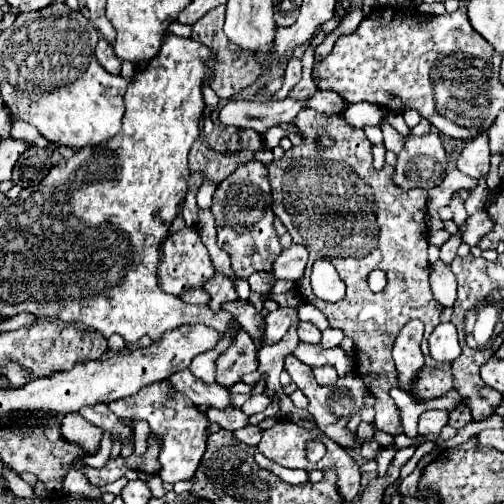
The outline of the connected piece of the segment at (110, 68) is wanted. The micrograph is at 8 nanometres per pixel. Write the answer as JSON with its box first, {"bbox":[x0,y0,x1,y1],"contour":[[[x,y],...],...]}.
{"bbox":[96,38,120,74],"contour":[[[100,38],[98,46],[96,46],[96,58],[98,58],[100,66],[102,66],[106,72],[110,72],[110,74],[120,74],[120,60],[118,60],[118,56],[114,54],[114,50],[112,50],[112,46],[110,46],[108,40]]]}

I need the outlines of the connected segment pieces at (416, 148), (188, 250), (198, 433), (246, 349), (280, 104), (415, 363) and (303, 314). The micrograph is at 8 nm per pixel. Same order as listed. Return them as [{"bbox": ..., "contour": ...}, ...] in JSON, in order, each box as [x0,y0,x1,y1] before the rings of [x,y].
[{"bbox":[392,132,448,190],"contour":[[[432,132],[426,136],[410,134],[394,164],[392,182],[396,182],[396,186],[400,186],[402,190],[410,188],[430,190],[444,180],[446,166],[448,156],[438,134]]]},{"bbox":[158,226,214,296],"contour":[[[192,226],[172,232],[166,238],[162,252],[164,252],[164,256],[158,264],[158,286],[162,286],[162,290],[168,294],[180,296],[188,288],[204,286],[204,282],[214,276],[214,266],[212,266],[210,254],[208,254],[208,250],[204,250],[204,244],[200,242],[200,234],[196,234],[196,228],[192,228]]]},{"bbox":[110,382,210,484],"contour":[[[156,382],[148,390],[144,390],[140,396],[130,400],[112,402],[110,410],[130,422],[146,420],[150,424],[150,432],[154,432],[162,440],[162,452],[160,452],[160,478],[164,484],[174,484],[180,480],[190,480],[192,474],[200,466],[200,458],[206,450],[206,426],[210,424],[206,414],[198,412],[196,406],[184,398],[180,392],[172,390],[168,382]]]},{"bbox":[216,330,258,388],"contour":[[[240,330],[236,342],[216,358],[216,384],[232,388],[242,380],[244,374],[258,370],[256,352],[258,348],[254,340],[244,330]]]},{"bbox":[220,98,302,136],"contour":[[[284,98],[284,100],[228,100],[228,104],[220,110],[220,122],[224,126],[236,128],[252,128],[264,136],[264,132],[282,122],[290,122],[302,104]]]},{"bbox":[394,320,424,386],"contour":[[[411,320],[400,330],[396,344],[394,344],[394,362],[398,368],[398,382],[400,386],[412,386],[416,380],[416,370],[420,370],[424,358],[420,352],[423,340],[424,324],[418,320]]]},{"bbox":[296,302,328,332],"contour":[[[302,302],[296,310],[298,310],[298,318],[300,318],[300,320],[314,324],[320,332],[324,332],[324,330],[328,328],[326,316],[324,316],[316,306],[312,306],[312,304],[308,304],[308,302]]]}]

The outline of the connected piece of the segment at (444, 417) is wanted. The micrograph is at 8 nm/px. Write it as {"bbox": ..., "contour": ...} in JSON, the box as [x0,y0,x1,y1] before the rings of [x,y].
{"bbox":[418,410,448,442],"contour":[[[426,410],[418,420],[418,436],[422,436],[426,442],[434,442],[442,426],[446,424],[448,424],[448,410]]]}

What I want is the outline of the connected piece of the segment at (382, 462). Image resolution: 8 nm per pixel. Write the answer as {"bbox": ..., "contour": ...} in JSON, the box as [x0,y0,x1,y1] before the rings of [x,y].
{"bbox":[374,442,398,476],"contour":[[[392,442],[390,446],[380,446],[380,450],[378,450],[378,454],[374,456],[374,460],[376,460],[376,464],[378,464],[378,476],[384,476],[384,472],[388,470],[388,466],[390,466],[390,462],[392,462],[392,458],[394,458],[394,454],[396,454],[396,450],[398,450],[398,446]]]}

